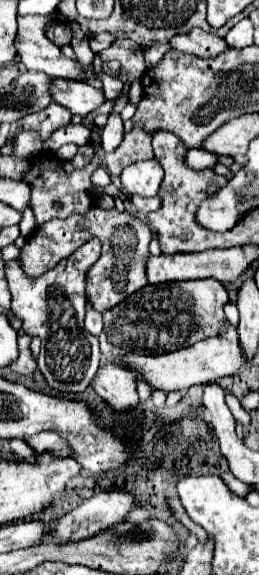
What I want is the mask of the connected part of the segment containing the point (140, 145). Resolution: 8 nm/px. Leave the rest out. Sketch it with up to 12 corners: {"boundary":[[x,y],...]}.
{"boundary":[[143,123],[125,131],[121,145],[103,157],[111,177],[123,167],[153,159],[153,131]]}

